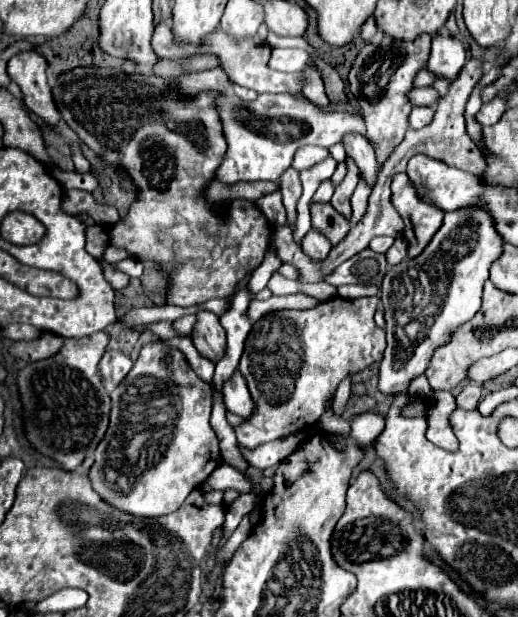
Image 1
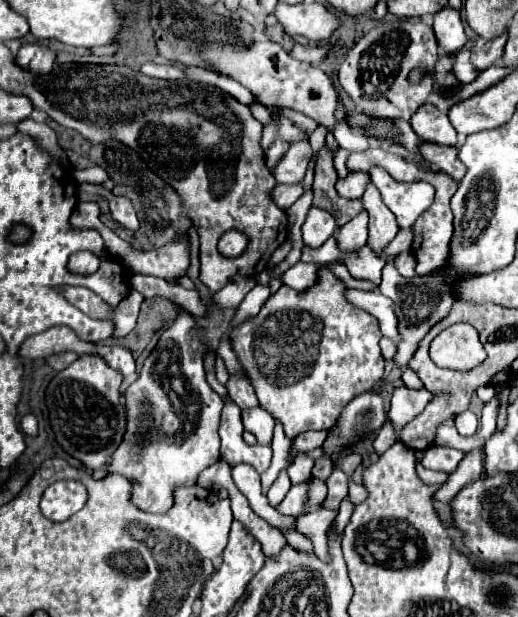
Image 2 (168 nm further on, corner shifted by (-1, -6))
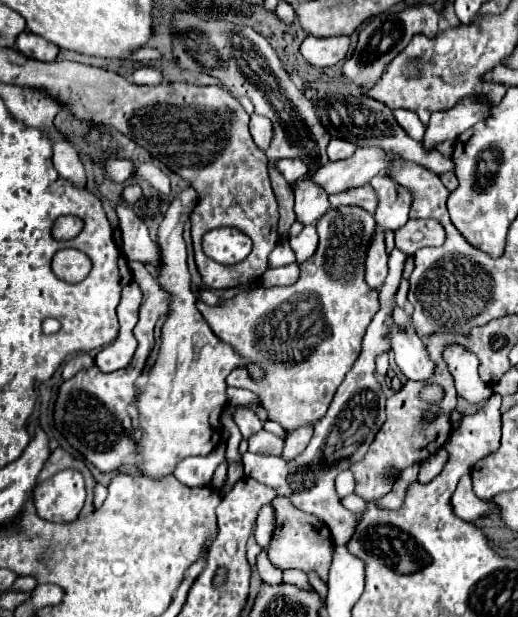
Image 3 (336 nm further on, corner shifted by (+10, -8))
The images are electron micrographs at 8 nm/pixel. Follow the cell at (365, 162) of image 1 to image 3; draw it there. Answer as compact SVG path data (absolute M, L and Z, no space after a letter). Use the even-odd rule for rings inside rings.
M376 229L370 243L368 243L368 253L366 253L366 283L376 289L384 283L384 275L388 271L386 267L388 255L386 255L386 247L384 247L384 231Z

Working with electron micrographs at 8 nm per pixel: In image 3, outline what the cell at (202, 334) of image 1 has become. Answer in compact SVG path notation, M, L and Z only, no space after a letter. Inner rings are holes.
M236 407L236 411L234 411L234 421L236 421L236 425L240 427L244 439L262 429L262 421L258 419L258 415L256 415L254 411L246 409L246 407Z

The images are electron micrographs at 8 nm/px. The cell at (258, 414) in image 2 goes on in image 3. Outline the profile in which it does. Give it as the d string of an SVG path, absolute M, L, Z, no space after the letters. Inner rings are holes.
M254 433L248 437L248 451L262 455L280 455L284 441L272 433Z

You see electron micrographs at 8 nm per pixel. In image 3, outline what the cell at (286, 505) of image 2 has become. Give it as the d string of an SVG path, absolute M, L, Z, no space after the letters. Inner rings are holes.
M394 249L390 253L388 277L380 289L380 303L382 305L380 305L380 311L376 313L376 317L372 319L372 323L364 335L362 353L360 353L358 361L354 363L352 371L348 371L344 383L338 387L338 391L330 403L328 413L324 415L324 419L320 419L320 423L316 423L312 441L304 449L304 453L292 461L284 461L282 457L274 457L274 455L244 453L246 477L252 477L262 485L272 487L278 495L288 497L292 501L292 505L296 505L300 511L316 515L318 519L328 523L328 527L332 529L332 537L334 537L336 545L348 543L348 539L352 537L352 531L356 527L358 515L340 505L340 499L334 491L334 479L342 469L348 469L352 463L360 461L366 455L370 443L374 441L376 433L380 431L380 427L384 423L386 397L382 393L380 383L374 377L374 357L382 351L388 351L388 343L384 341L384 331L386 331L386 323L390 321L390 315L392 315L394 293L396 293L400 277L402 277L404 261L406 261L406 255L402 251Z

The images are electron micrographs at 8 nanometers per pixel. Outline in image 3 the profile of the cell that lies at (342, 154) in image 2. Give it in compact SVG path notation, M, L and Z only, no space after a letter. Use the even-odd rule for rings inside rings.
M332 139L328 145L328 157L330 161L338 161L344 157L350 157L356 151L356 147L352 143L346 143L342 139Z

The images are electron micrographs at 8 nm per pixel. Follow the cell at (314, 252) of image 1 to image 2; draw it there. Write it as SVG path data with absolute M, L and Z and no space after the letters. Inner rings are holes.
M313 205L307 211L305 223L301 227L303 243L309 247L319 247L319 245L323 245L323 241L327 241L335 233L335 229L337 229L335 217L331 213L327 213L325 209L319 209Z

